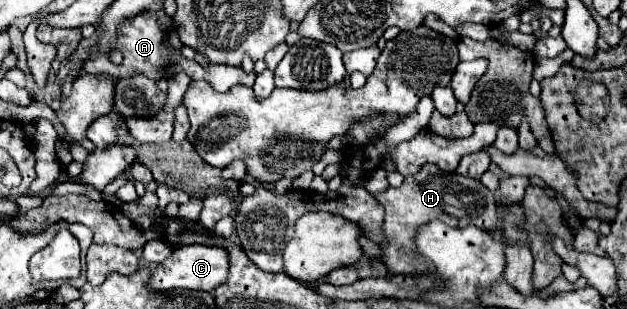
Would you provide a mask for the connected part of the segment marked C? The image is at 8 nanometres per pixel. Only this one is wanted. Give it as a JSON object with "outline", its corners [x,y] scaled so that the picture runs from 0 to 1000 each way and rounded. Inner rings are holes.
{"outline":[[[293,793],[278,806],[278,819],[252,858],[242,883],[239,935],[246,942],[271,942],[271,935],[313,935],[313,942],[338,942],[360,909],[364,890],[364,812],[357,799],[341,793]]]}

